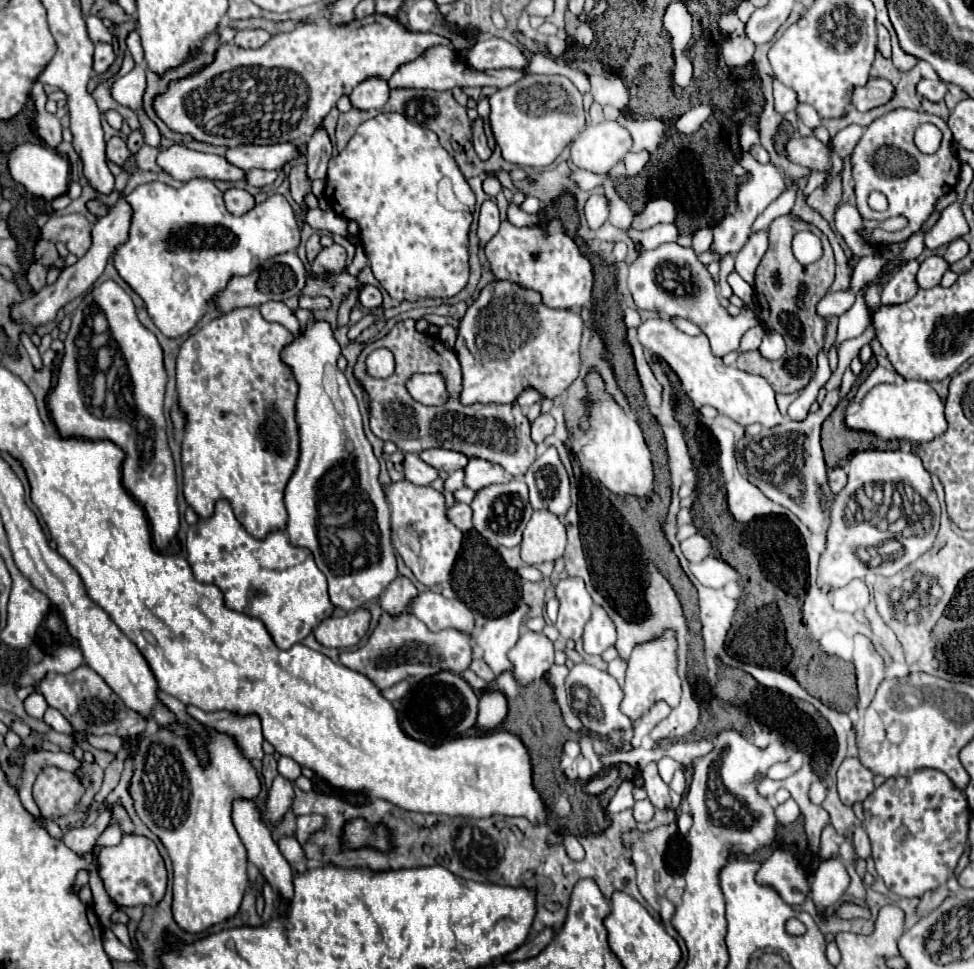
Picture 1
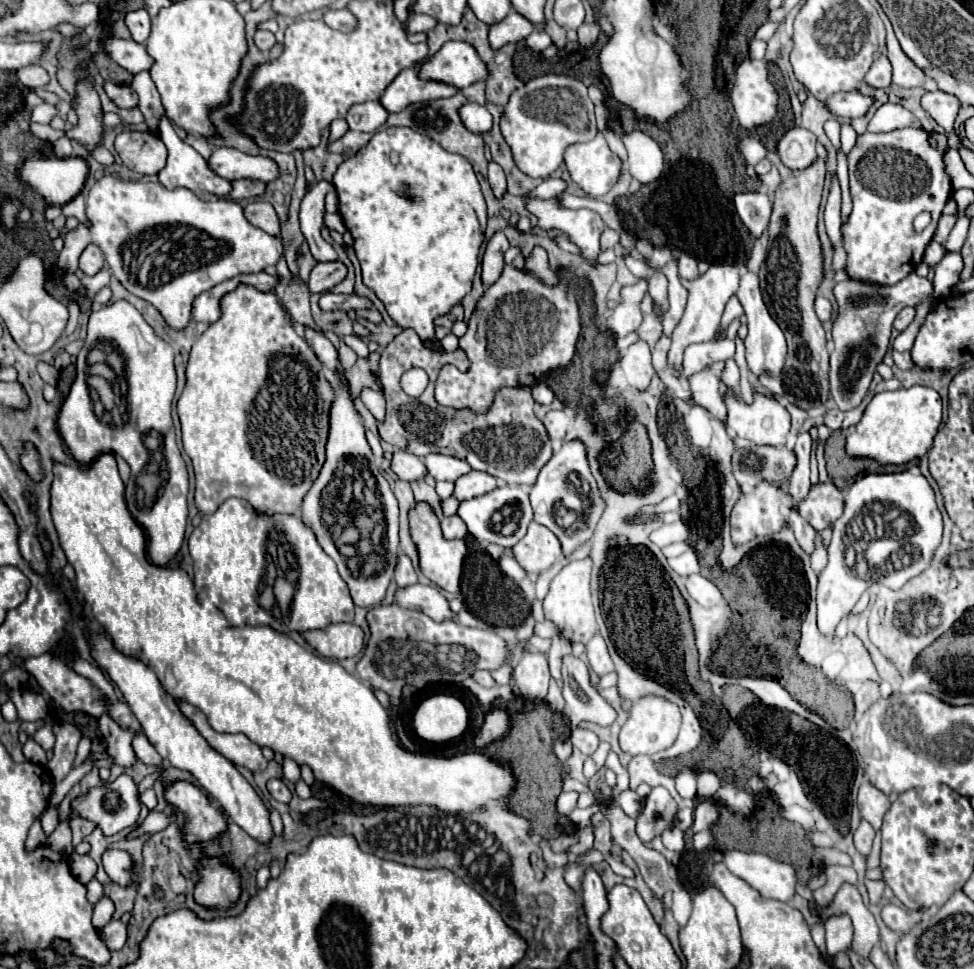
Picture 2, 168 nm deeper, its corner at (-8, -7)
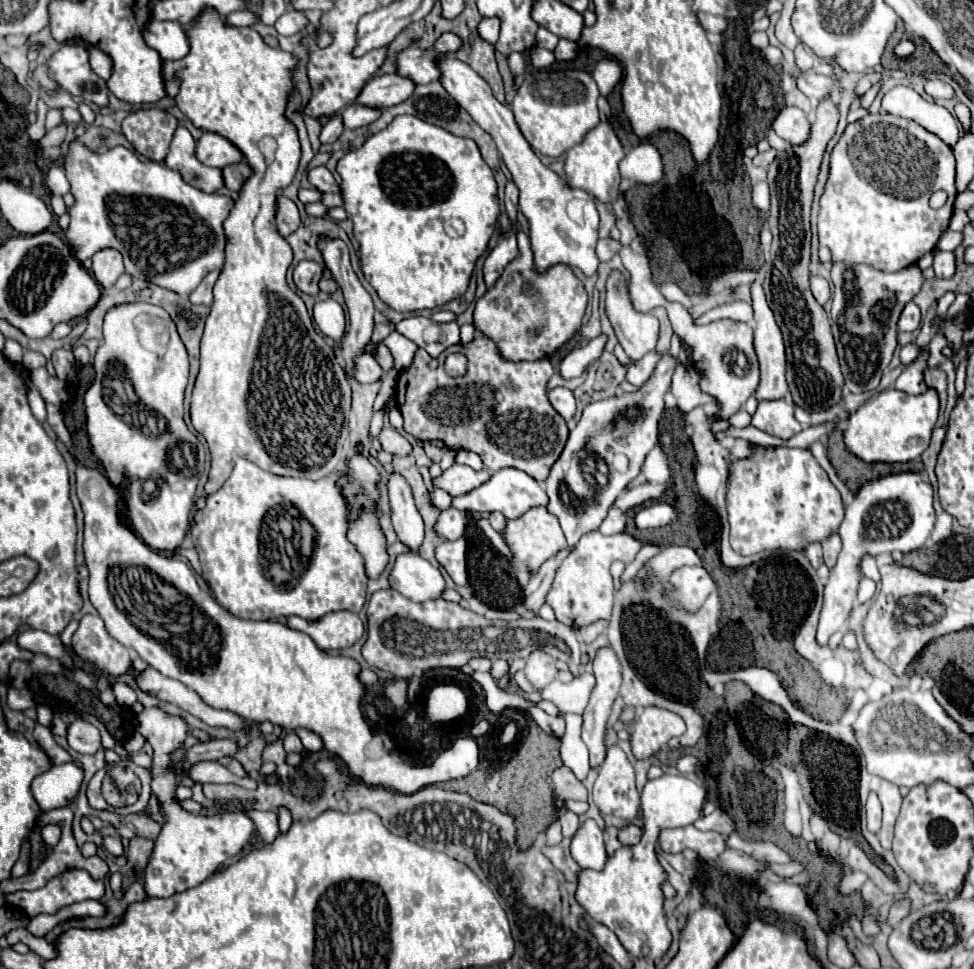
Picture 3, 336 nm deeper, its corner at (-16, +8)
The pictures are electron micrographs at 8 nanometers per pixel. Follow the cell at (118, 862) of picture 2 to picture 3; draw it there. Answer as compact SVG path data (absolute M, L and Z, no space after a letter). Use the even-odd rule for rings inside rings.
M110 835L104 837L104 847L110 855L116 855L116 857L120 857L124 853L124 845L122 845L120 837L110 837Z

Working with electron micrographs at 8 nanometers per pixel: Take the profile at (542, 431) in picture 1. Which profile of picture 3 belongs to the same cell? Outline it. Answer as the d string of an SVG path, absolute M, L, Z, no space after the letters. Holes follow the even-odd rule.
M556 387L556 389L552 389L552 391L548 393L548 397L550 397L552 407L554 407L566 421L570 421L570 419L574 417L574 413L576 413L576 401L574 401L574 395L572 395L570 389L566 389L566 387Z

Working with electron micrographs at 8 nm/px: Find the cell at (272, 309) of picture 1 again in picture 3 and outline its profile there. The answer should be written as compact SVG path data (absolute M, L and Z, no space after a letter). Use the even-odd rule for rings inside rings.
M360 353L354 357L354 377L360 383L374 383L382 377L382 367L368 353Z

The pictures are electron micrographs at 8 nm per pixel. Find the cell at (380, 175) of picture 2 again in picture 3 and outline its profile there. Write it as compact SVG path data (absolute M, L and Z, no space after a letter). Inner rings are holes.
M398 115L394 117L394 121L370 135L366 139L366 143L360 149L348 151L340 161L338 161L338 173L342 177L342 197L344 197L344 209L348 211L352 223L354 223L354 237L360 243L360 263L362 263L362 271L364 277L370 281L370 285L378 291L380 299L384 303L388 303L392 309L402 311L402 313L410 313L410 311L424 311L424 309L434 309L434 307L442 307L446 303L450 303L456 297L462 297L468 289L474 265L478 261L478 257L486 251L488 241L494 233L494 225L498 219L498 199L497 183L494 178L494 173L486 161L482 159L478 145L472 139L464 139L464 137L456 137L450 131L436 127L432 123L426 123L414 115Z

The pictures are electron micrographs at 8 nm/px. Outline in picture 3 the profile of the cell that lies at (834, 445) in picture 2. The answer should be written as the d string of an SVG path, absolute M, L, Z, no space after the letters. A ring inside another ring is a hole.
M834 429L828 437L828 459L832 461L834 469L838 475L844 479L848 489L856 493L856 489L864 483L870 481L872 477L888 475L888 473L898 473L898 471L908 471L908 469L922 469L922 461L908 461L908 463L866 463L860 457L852 455L846 445L844 445L844 431Z

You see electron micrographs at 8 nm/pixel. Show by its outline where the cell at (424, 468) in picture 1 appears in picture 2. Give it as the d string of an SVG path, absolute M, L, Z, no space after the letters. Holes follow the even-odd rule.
M394 452L392 454L392 460L390 460L390 468L392 472L400 478L400 480L420 480L426 476L426 468L424 468L424 462L414 456L414 454L408 454L408 452Z

